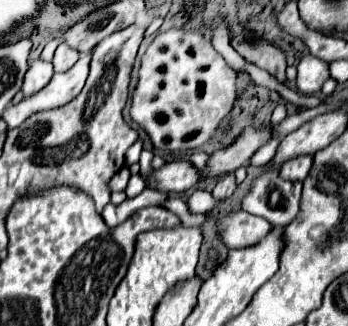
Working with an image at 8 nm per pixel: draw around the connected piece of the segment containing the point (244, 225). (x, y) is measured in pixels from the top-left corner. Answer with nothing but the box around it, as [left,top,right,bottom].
[218,213,272,249]

